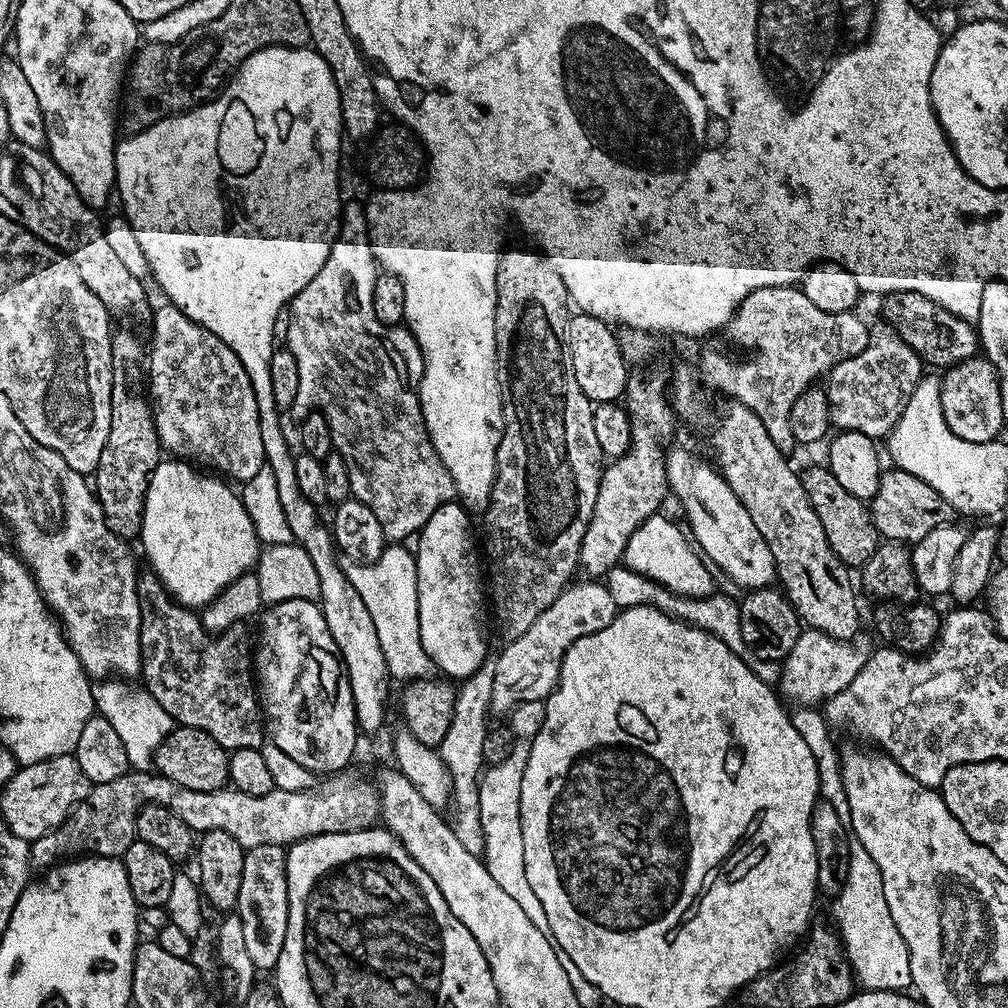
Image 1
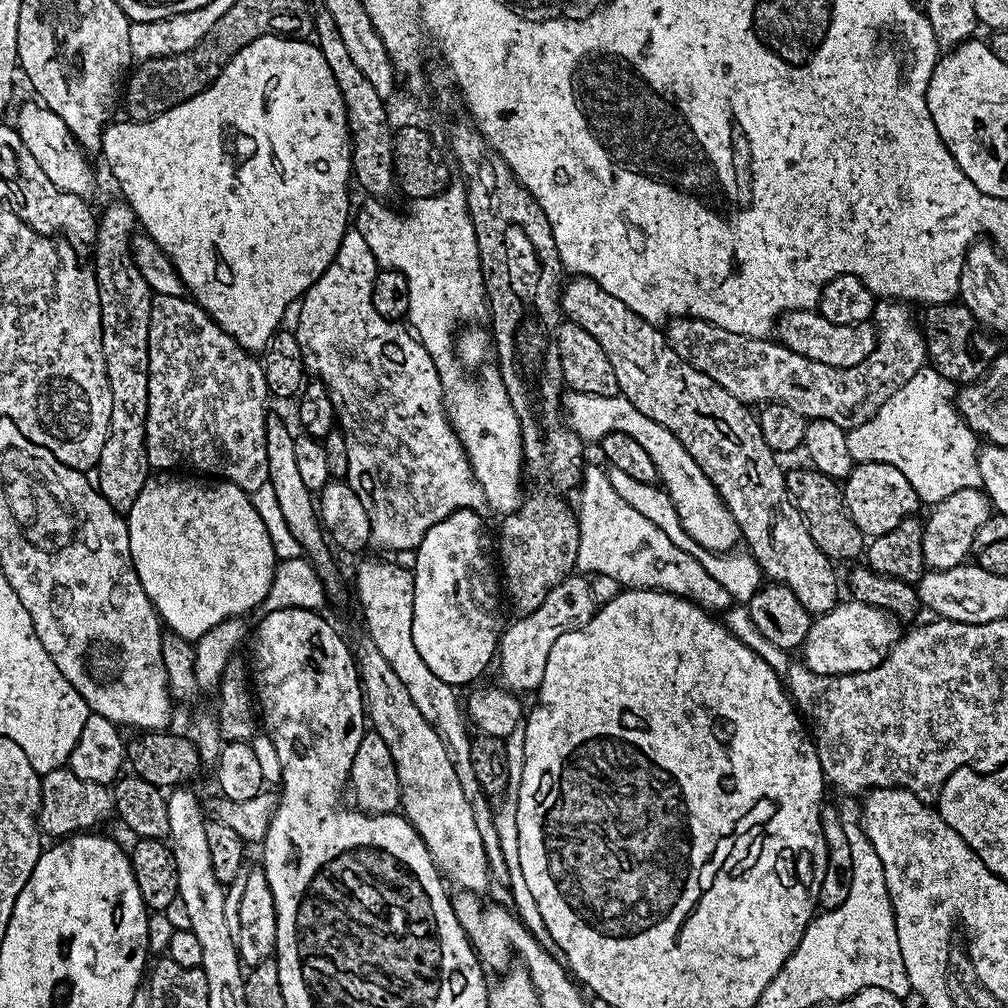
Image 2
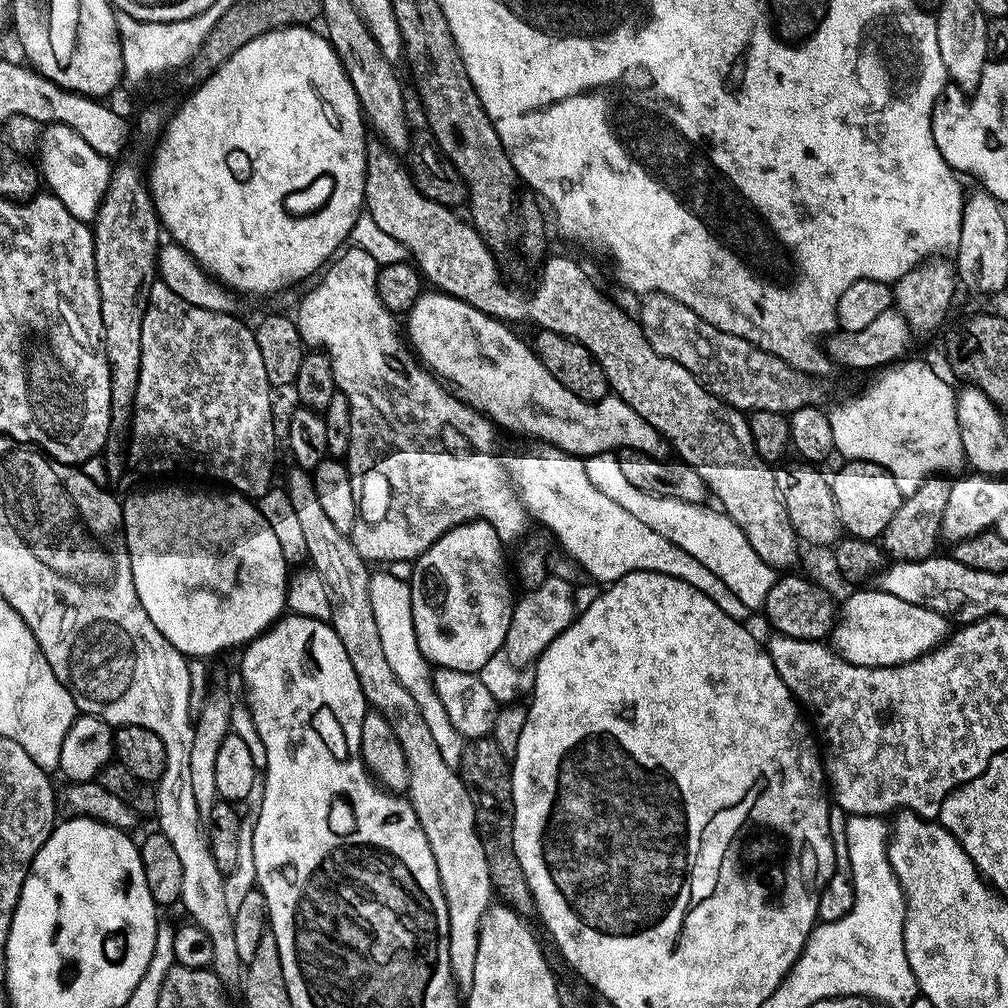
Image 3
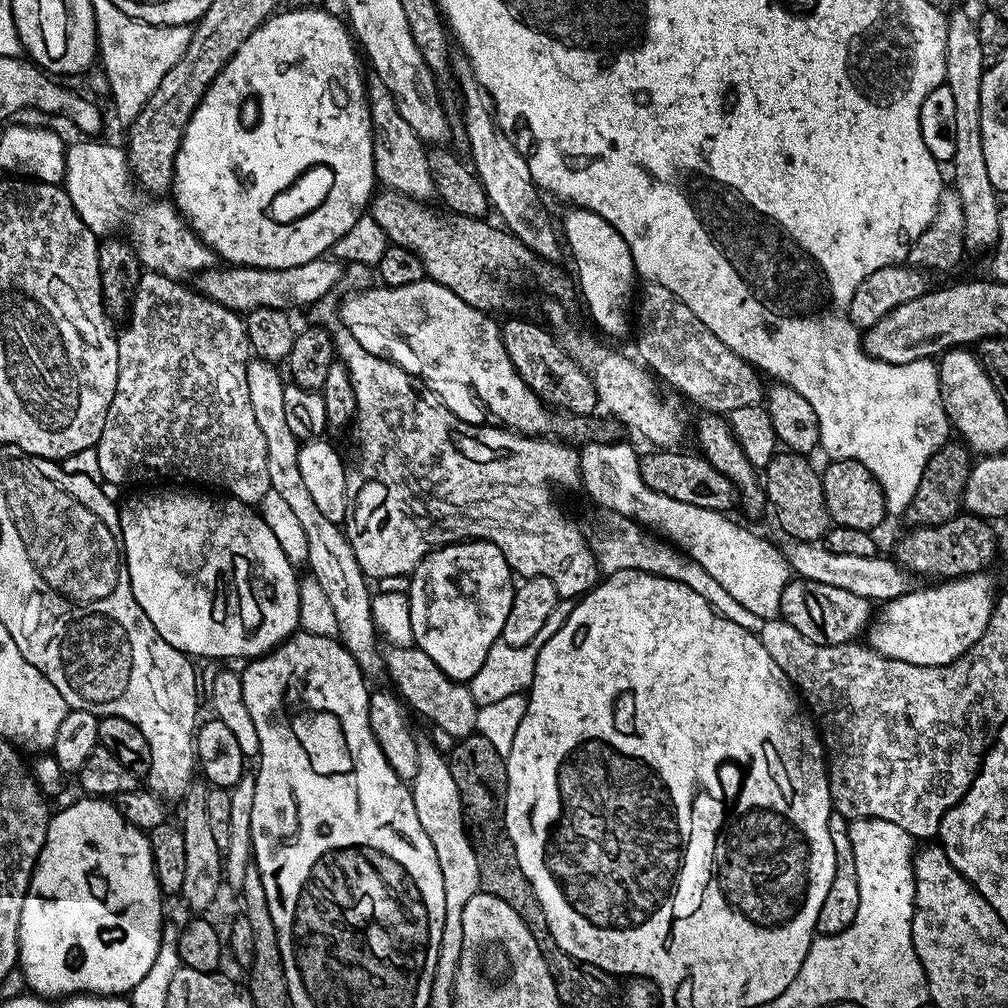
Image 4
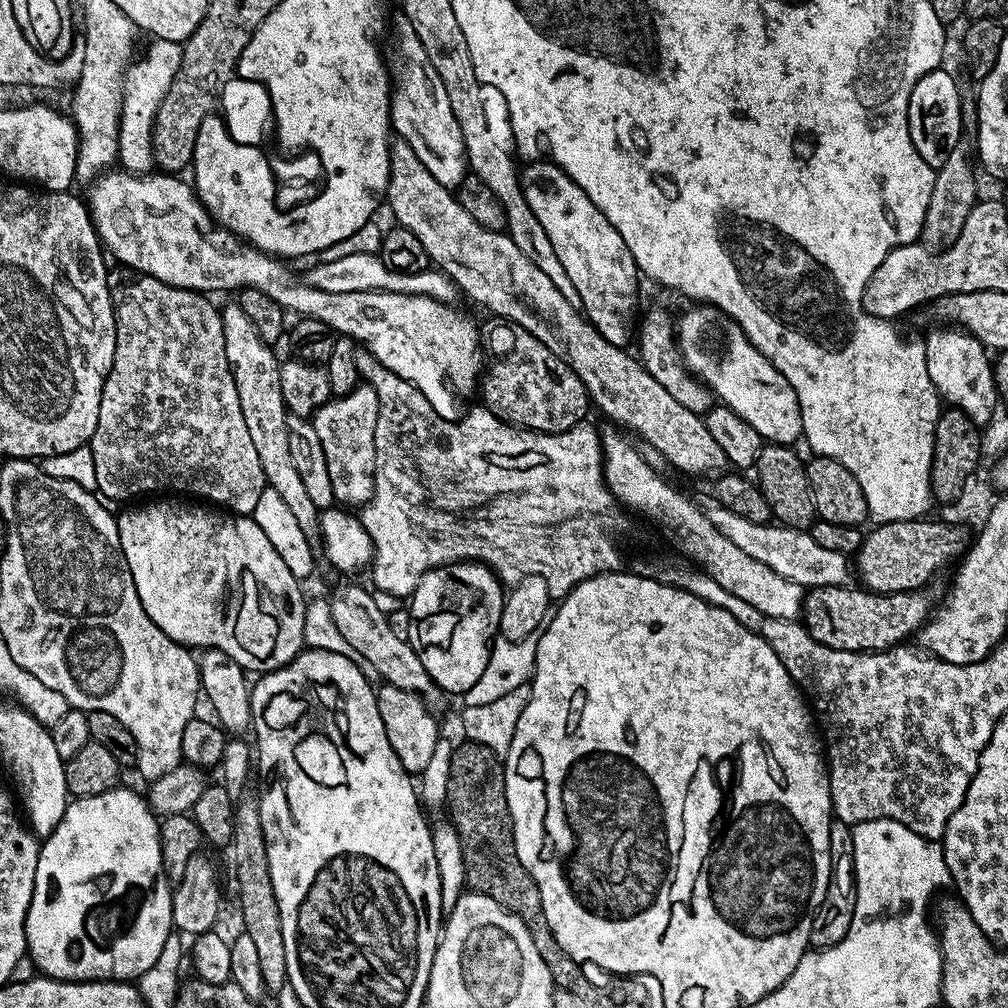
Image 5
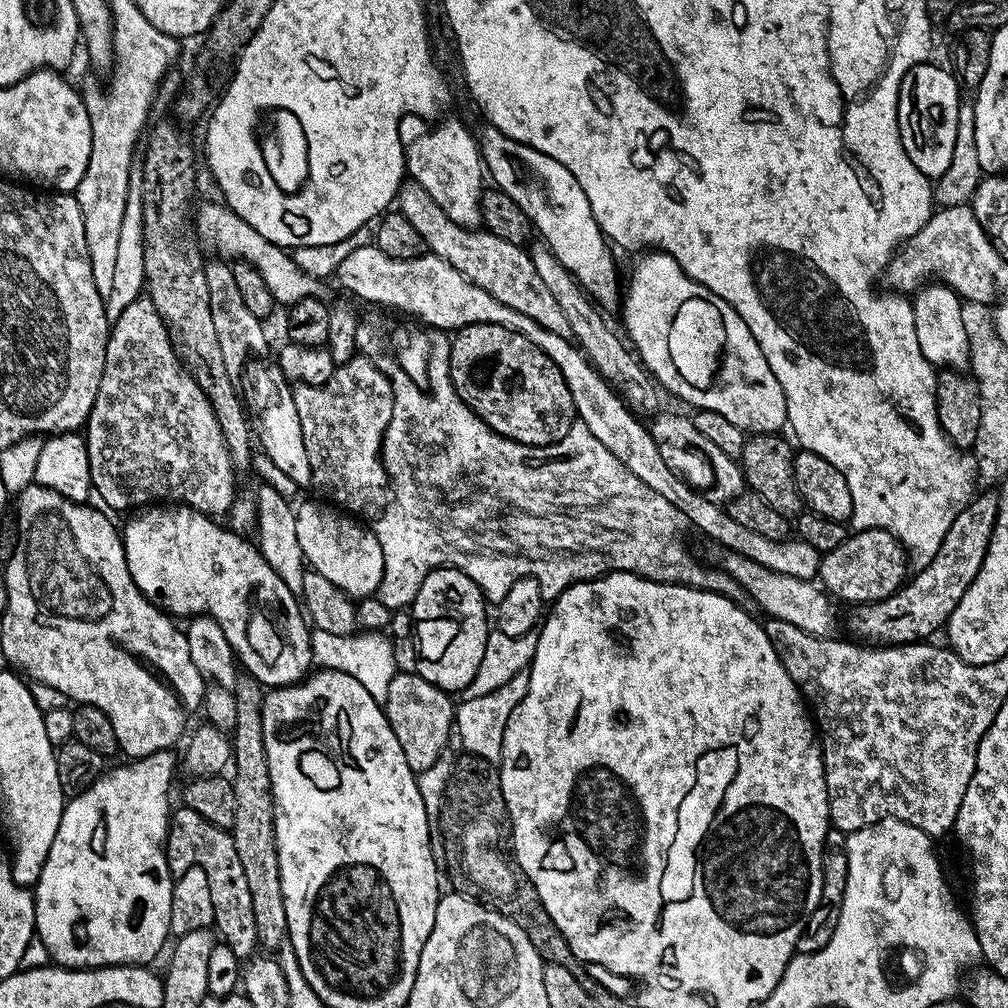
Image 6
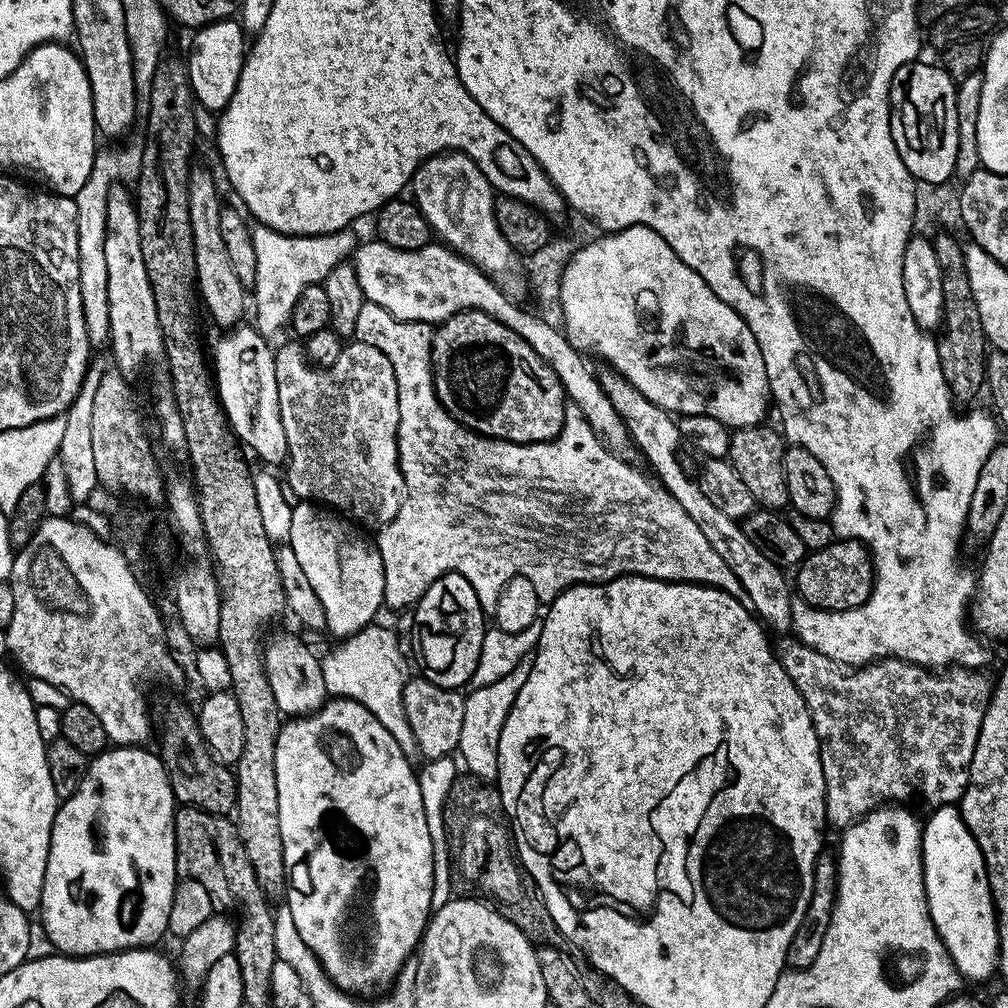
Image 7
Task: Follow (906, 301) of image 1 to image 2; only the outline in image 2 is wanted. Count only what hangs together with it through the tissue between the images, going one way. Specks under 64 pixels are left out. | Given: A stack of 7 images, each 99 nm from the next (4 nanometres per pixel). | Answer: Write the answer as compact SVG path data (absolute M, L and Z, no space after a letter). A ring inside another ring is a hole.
M959 302L951 304L931 305L932 317L928 325L923 325L922 331L928 341L928 360L936 373L945 376L947 380L963 386L979 380L988 371L993 360L998 355L998 347L985 329L970 314L968 307Z

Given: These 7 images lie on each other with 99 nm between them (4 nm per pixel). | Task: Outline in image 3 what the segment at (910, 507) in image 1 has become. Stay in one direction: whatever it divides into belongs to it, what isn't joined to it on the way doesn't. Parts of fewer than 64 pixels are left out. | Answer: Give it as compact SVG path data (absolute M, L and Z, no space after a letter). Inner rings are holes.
M850 460L841 463L836 473L831 473L830 483L834 494L834 506L838 510L840 527L847 535L876 540L883 537L886 522L894 518L894 510L904 501L898 490L898 482L882 466L865 460Z

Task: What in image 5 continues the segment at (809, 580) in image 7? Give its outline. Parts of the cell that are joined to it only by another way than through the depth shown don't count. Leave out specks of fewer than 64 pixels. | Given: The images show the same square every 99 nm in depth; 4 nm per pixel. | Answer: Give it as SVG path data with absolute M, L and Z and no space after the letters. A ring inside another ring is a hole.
M921 518L919 520L886 520L875 525L876 529L865 535L862 546L854 553L854 572L860 575L859 583L870 592L914 592L925 587L924 584L939 568L944 568L948 563L959 561L970 547L969 529L961 525L944 524L939 518Z

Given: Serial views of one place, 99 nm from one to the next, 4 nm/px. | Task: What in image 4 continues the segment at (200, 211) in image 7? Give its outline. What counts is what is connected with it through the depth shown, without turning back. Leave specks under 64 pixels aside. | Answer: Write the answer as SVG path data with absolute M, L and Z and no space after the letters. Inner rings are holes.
M256 358L249 361L247 366L247 390L250 393L250 404L254 409L254 418L257 419L258 426L262 429L262 434L267 444L267 469L270 475L272 491L281 495L289 504L290 510L297 516L301 523L302 530L306 533L306 546L308 547L307 571L322 586L326 599L330 602L334 610L334 618L338 618L338 639L343 644L344 649L354 658L354 662L360 667L360 672L366 678L372 676L383 677L386 669L384 666L384 657L381 648L376 646L378 641L378 631L372 618L372 597L373 593L368 592L369 581L364 575L364 571L358 566L358 558L354 558L354 550L350 546L347 535L343 529L330 520L323 517L318 506L311 500L311 495L303 483L302 474L298 469L298 454L300 453L300 442L294 438L294 434L287 425L286 413L283 411L283 395L285 394L285 379L275 365L268 364L264 360Z

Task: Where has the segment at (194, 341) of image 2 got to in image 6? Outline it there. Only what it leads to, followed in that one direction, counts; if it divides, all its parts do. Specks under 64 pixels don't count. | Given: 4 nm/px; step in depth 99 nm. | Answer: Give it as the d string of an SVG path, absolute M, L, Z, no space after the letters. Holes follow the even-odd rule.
M147 295L130 302L111 325L98 394L88 415L86 443L95 495L116 508L136 510L153 502L175 502L220 518L236 501L238 468L232 463L212 403L177 356L169 330Z

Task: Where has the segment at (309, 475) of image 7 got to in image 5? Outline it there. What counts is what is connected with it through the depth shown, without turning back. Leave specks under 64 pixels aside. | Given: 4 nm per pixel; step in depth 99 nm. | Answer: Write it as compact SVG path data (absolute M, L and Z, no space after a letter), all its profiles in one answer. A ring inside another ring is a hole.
M361 382L350 394L333 396L311 417L318 442L322 442L326 471L330 473L330 486L334 486L337 505L356 510L372 499L376 477L374 426L378 422L379 409L378 394L374 394L371 386Z

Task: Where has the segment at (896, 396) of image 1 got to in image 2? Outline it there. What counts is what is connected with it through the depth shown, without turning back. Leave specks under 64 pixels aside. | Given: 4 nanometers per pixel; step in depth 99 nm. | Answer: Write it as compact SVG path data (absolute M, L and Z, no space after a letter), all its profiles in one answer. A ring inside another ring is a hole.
M896 298L877 299L870 321L872 327L876 329L874 350L870 350L870 354L865 360L858 362L858 366L849 368L835 368L829 364L814 362L775 339L734 334L704 320L694 320L691 316L673 319L667 325L669 328L666 328L666 342L683 360L690 362L694 370L714 378L714 382L718 382L722 390L730 390L730 394L734 394L734 398L738 398L743 404L749 406L785 404L790 406L790 410L808 420L829 420L847 430L856 428L870 419L899 388L906 386L906 382L910 382L910 378L918 374L918 370L926 367L928 341L924 338L921 325L919 323L916 325L916 320L907 307L911 308Z

